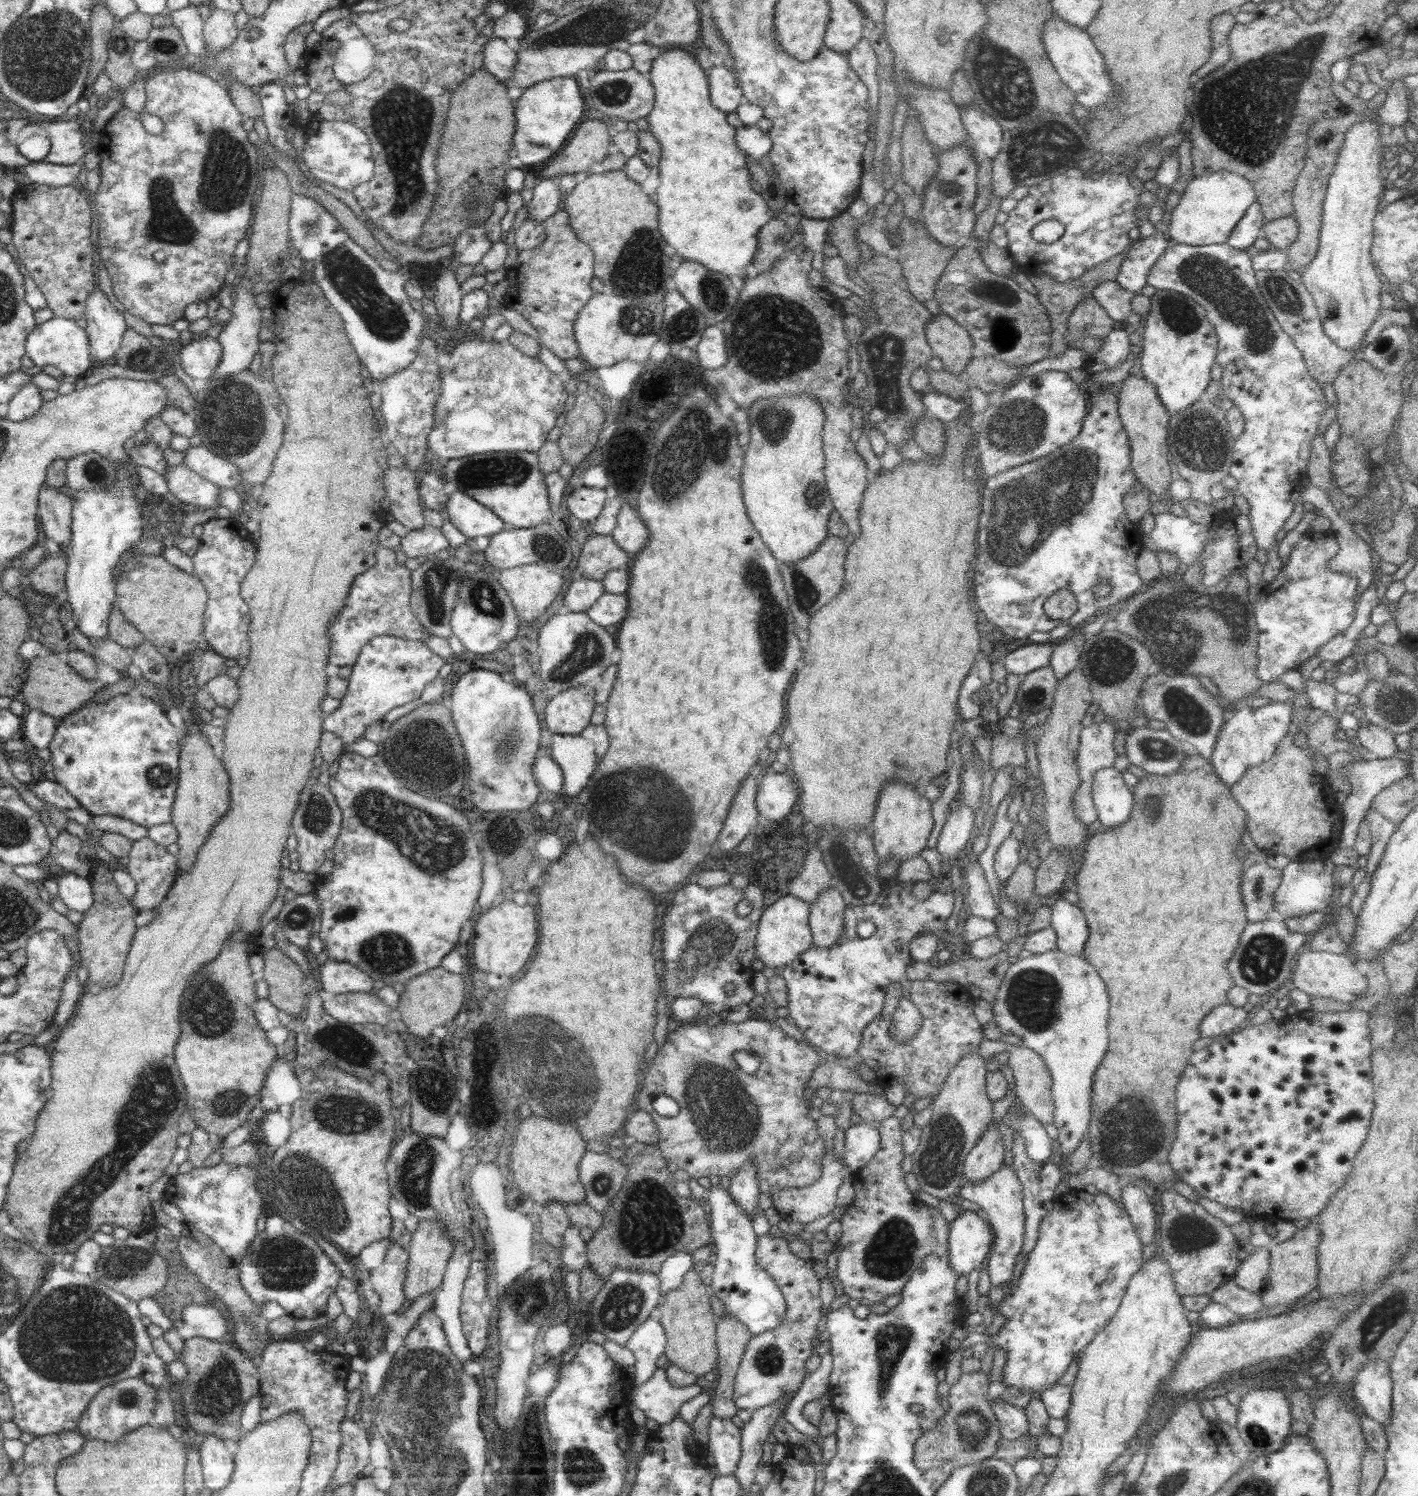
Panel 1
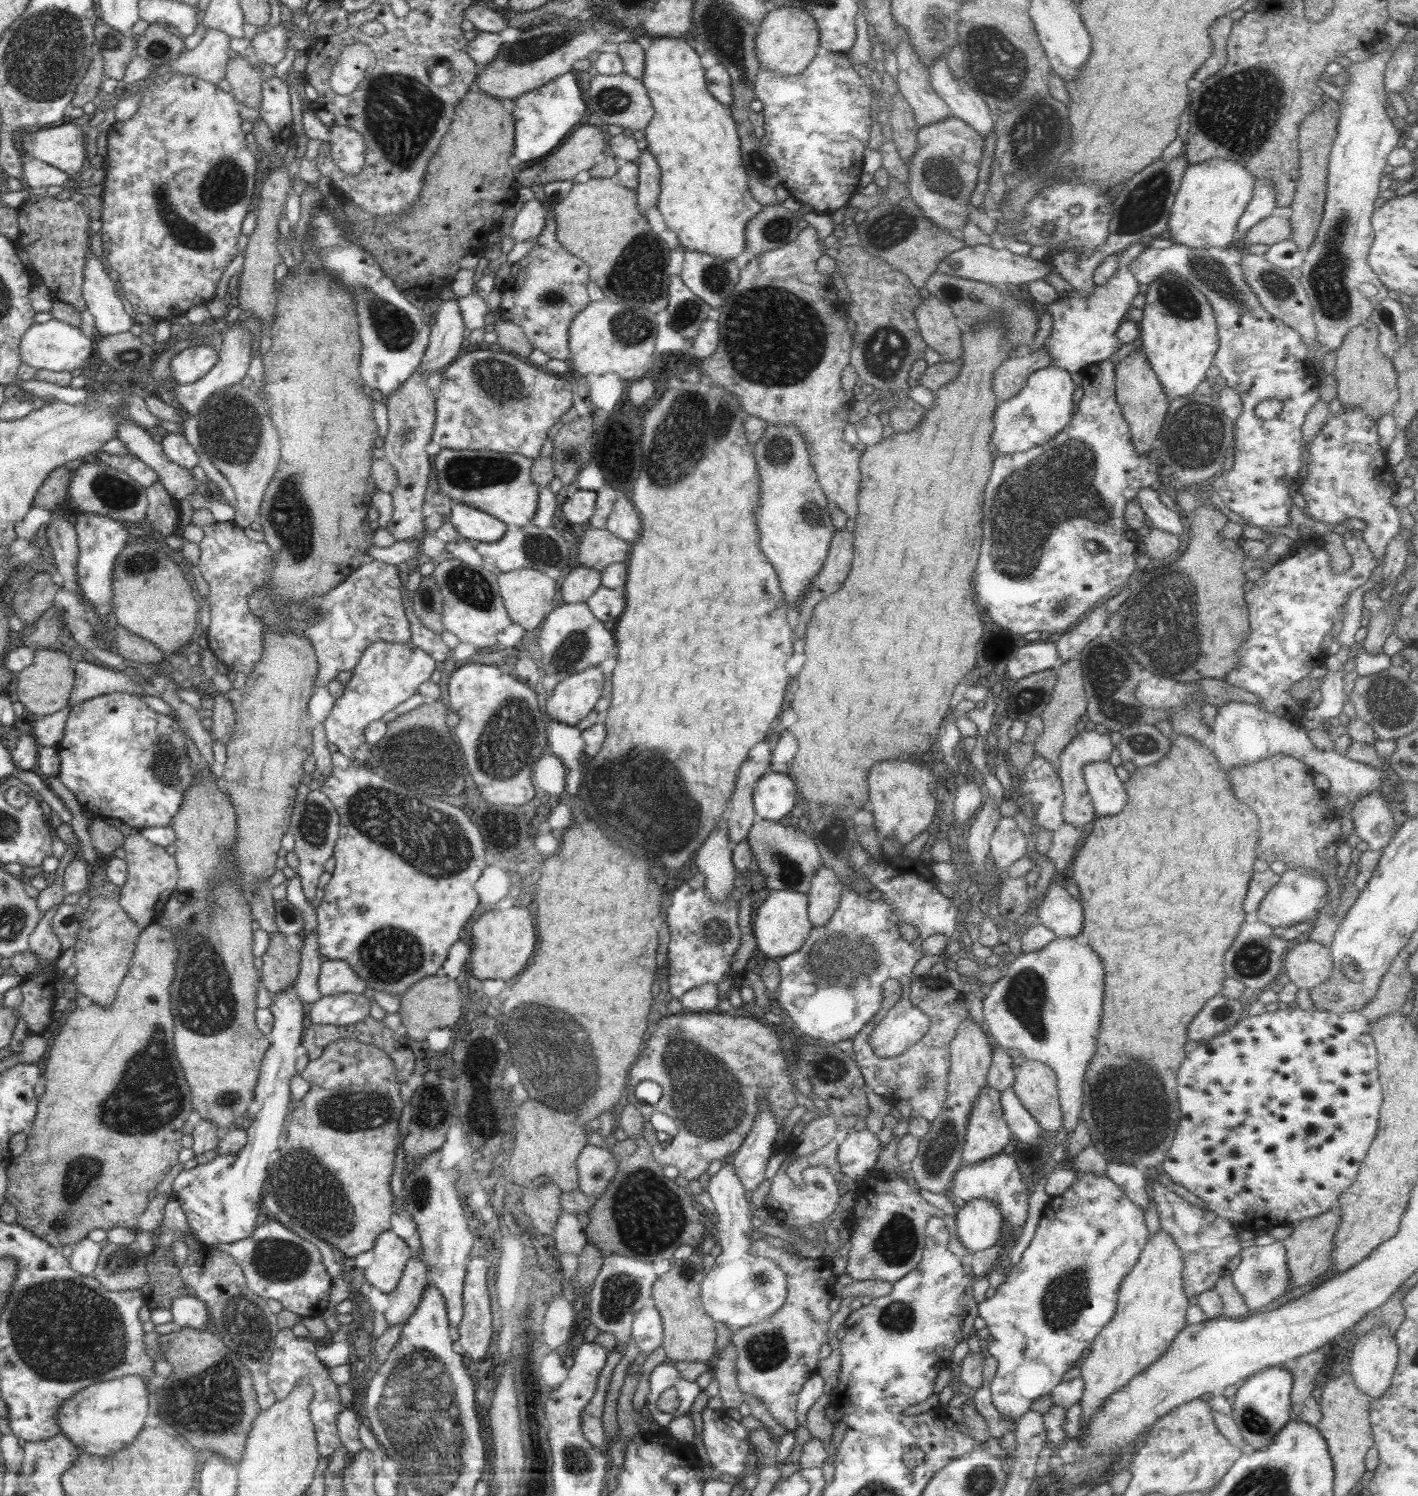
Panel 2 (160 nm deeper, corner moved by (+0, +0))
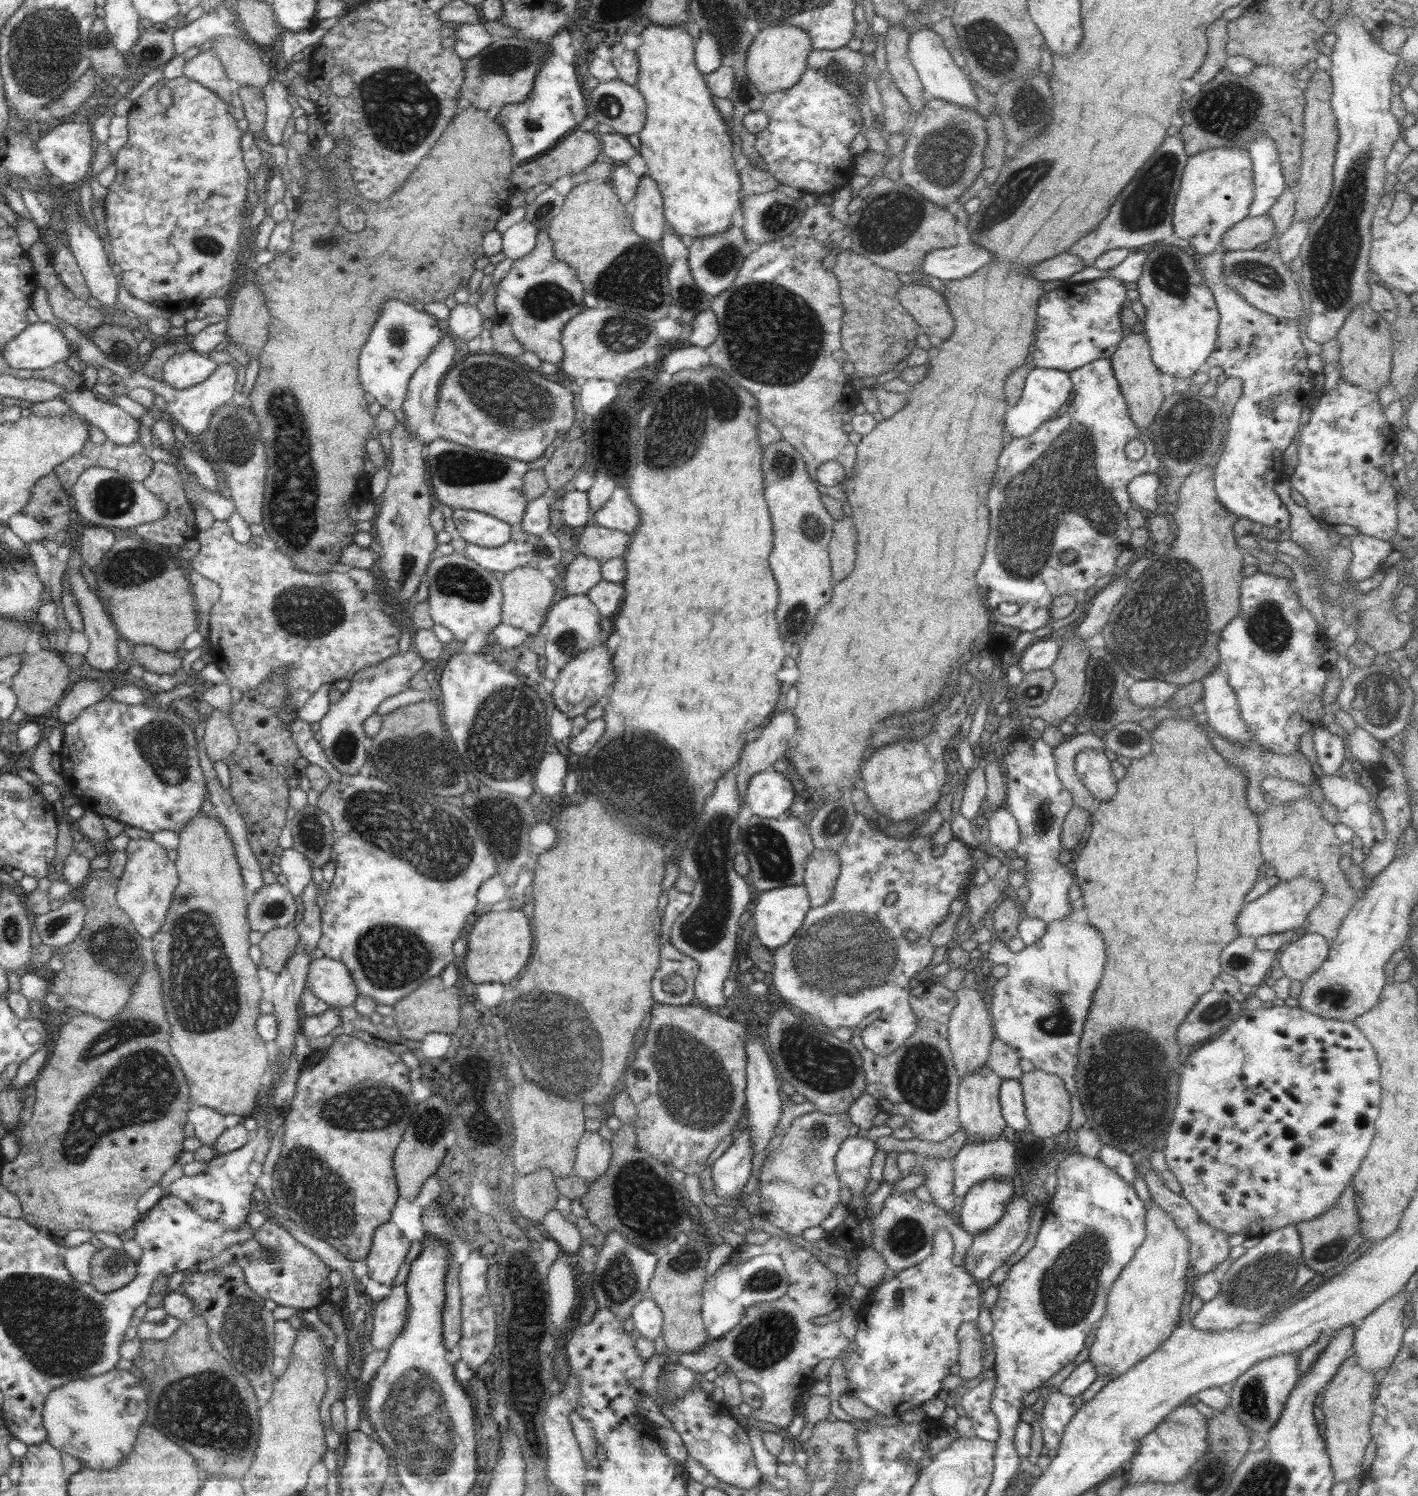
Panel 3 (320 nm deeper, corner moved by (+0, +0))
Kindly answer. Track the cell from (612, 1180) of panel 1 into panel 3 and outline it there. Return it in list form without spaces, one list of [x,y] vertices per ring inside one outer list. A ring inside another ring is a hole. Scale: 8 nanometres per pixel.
[[[588,1132],[579,1138],[574,1174],[588,1184],[607,1171],[611,1161],[611,1141],[597,1132]]]

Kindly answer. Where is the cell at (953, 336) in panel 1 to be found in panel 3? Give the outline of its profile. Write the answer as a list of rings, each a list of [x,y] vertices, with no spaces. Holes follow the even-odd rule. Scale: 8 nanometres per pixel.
[[[904,284],[897,290],[897,299],[934,342],[946,340],[955,322],[945,298],[928,285]]]

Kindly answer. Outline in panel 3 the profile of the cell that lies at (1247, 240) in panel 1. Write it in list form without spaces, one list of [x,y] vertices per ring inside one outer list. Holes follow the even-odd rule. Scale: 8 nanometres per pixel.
[[[1264,133],[1248,144],[1253,164],[1255,195],[1249,208],[1250,217],[1268,215],[1272,206],[1285,189],[1285,178],[1280,166],[1275,141]]]

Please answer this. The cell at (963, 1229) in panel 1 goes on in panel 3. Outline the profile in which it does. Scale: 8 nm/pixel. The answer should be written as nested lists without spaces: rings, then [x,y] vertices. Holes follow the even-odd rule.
[[[988,1179],[975,1184],[968,1190],[963,1200],[963,1207],[957,1213],[957,1219],[962,1228],[971,1235],[984,1232],[1000,1220],[1006,1205],[1014,1194],[1013,1184],[1010,1179]]]

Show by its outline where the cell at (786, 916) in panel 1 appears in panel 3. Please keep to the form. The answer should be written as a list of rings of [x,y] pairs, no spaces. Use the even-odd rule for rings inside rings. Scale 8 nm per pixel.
[[[784,886],[784,888],[774,888],[761,893],[753,912],[756,936],[766,948],[776,950],[786,944],[801,928],[811,908],[809,895],[804,886]]]

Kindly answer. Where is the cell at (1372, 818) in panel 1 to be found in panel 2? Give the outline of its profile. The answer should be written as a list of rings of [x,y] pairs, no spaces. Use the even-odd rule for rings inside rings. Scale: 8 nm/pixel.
[[[1380,792],[1358,797],[1350,802],[1354,833],[1370,850],[1382,852],[1397,831],[1392,812]]]

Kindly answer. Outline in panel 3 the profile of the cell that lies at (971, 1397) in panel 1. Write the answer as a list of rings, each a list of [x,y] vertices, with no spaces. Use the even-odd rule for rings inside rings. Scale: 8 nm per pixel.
[[[964,1322],[958,1330],[959,1360],[962,1380],[972,1380],[983,1372],[983,1356],[986,1345],[977,1325]]]

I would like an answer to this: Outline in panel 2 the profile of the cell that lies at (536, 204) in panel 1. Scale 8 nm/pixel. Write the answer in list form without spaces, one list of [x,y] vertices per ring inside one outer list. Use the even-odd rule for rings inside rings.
[[[535,198],[525,202],[509,228],[509,236],[520,242],[535,238],[542,232],[548,215],[540,200]]]

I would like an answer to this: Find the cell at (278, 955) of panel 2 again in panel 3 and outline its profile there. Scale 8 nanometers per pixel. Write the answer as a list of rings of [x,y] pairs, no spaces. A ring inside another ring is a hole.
[[[278,927],[265,932],[258,943],[262,952],[261,964],[270,972],[278,974],[285,962],[295,953],[300,942],[299,932],[293,927]]]

